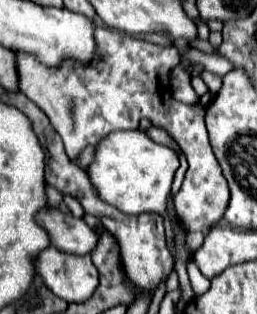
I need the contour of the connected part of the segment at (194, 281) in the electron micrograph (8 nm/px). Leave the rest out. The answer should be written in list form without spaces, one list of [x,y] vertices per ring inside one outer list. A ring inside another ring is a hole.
[[[194,261],[187,264],[187,272],[195,297],[202,295],[209,289],[210,281],[202,275]]]

